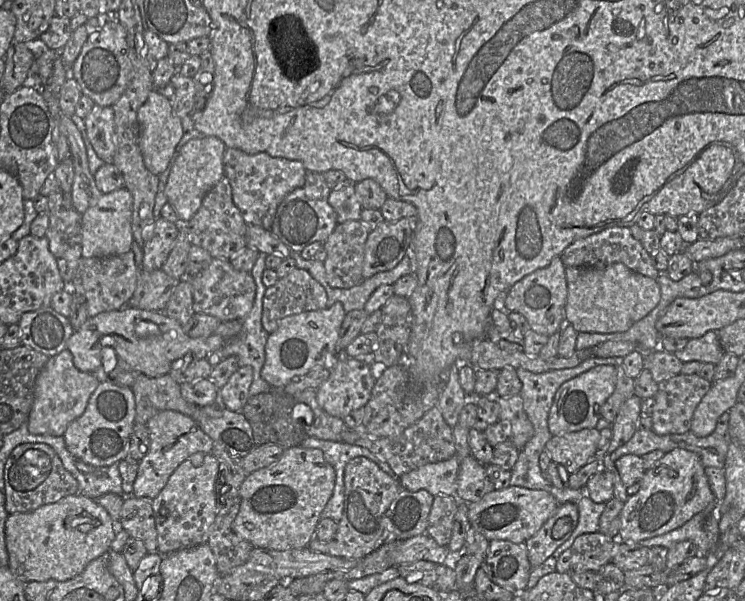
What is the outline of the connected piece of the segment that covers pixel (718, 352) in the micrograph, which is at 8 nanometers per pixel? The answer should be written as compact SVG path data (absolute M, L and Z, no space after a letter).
M708 331L699 338L688 340L682 350L678 350L673 354L683 363L698 361L717 365L724 353L717 332Z

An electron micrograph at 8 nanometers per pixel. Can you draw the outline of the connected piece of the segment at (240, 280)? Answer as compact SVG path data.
M213 258L207 268L189 277L193 287L193 308L195 313L208 314L220 321L242 319L252 309L256 284L250 272L236 270L229 259Z

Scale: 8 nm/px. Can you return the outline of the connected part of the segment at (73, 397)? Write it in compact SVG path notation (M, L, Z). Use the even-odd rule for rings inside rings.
M67 349L50 357L36 378L34 401L26 422L30 434L63 436L68 425L85 411L89 398L100 381L91 373L78 370Z

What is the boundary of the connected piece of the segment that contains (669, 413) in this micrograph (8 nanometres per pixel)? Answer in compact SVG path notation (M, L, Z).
M695 374L671 376L658 383L652 412L652 430L658 435L691 430L694 412L712 382Z

